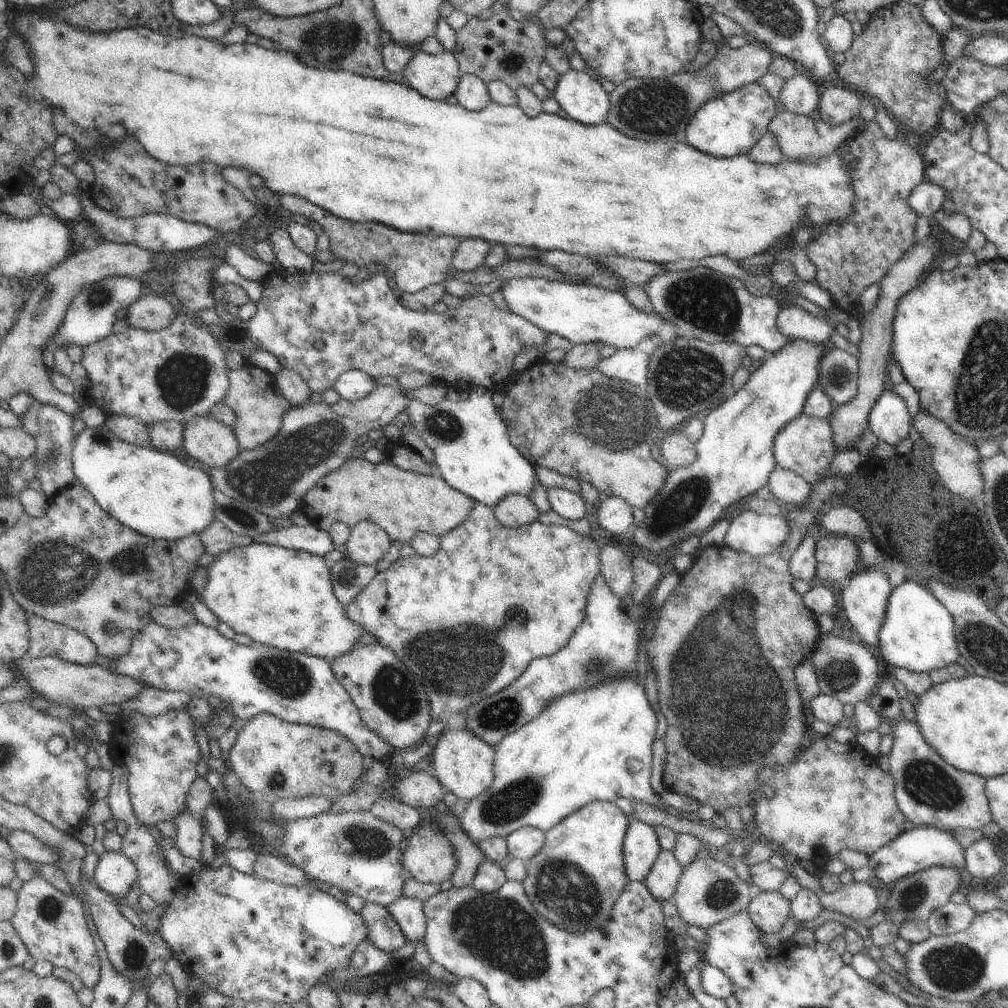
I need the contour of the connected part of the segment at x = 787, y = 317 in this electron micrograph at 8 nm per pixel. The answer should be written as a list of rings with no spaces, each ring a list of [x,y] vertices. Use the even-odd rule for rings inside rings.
[[[800,305],[782,308],[777,316],[776,328],[786,338],[802,338],[814,344],[830,340],[835,332],[830,323],[816,318]]]

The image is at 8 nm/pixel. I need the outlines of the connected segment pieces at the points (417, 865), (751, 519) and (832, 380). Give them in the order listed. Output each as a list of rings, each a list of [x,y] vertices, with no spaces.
[[[424,814],[423,821],[408,835],[401,863],[407,877],[420,884],[442,883],[456,870],[454,846],[446,834],[432,826],[431,815]]]
[[[744,511],[730,523],[723,544],[755,557],[766,556],[786,544],[788,530],[784,513],[761,515]]]
[[[834,347],[820,362],[818,386],[830,396],[836,407],[850,402],[858,388],[858,356]]]

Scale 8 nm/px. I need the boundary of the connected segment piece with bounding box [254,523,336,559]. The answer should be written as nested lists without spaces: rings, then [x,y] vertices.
[[[309,523],[306,526],[290,526],[289,528],[276,528],[268,534],[262,534],[254,538],[254,543],[266,543],[278,545],[284,548],[306,551],[316,554],[320,558],[326,558],[327,554],[334,550],[330,535],[321,528]]]

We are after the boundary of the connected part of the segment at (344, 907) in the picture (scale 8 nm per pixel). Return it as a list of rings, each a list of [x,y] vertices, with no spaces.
[[[204,865],[199,872],[194,872],[188,876],[180,878],[178,889],[172,902],[165,907],[162,914],[160,927],[157,933],[164,942],[171,948],[173,958],[178,960],[180,964],[184,964],[186,971],[191,976],[198,976],[204,982],[207,982],[212,991],[219,992],[238,1000],[252,1002],[252,1000],[267,1000],[270,1002],[286,1004],[295,1003],[302,999],[306,999],[310,989],[318,982],[323,981],[326,972],[340,970],[351,964],[351,956],[356,952],[356,948],[361,942],[367,939],[368,929],[361,914],[356,913],[346,903],[343,903],[336,897],[330,895],[326,891],[322,891],[319,885],[294,886],[294,884],[279,884],[271,880],[259,879],[254,875],[246,874],[232,868],[231,866],[220,866],[220,868],[212,868],[210,865]]]

